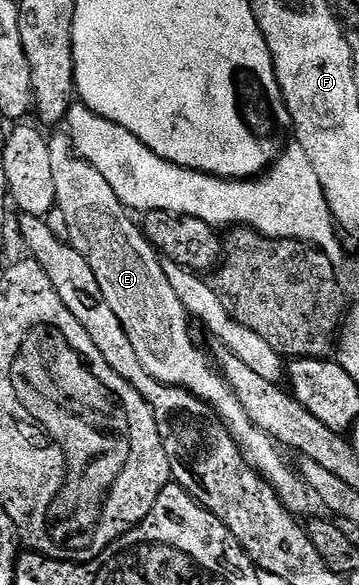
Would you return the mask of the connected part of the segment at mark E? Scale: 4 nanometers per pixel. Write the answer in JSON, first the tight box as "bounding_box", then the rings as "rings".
{"bounding_box":[48,135,314,518],"rings":[[[49,135],[48,145],[50,146],[50,167],[54,174],[56,207],[62,210],[63,216],[66,217],[67,227],[70,229],[67,241],[74,246],[74,250],[78,250],[78,254],[82,254],[82,258],[86,258],[86,262],[90,262],[90,270],[94,270],[94,278],[98,278],[98,286],[102,286],[102,295],[106,298],[106,302],[110,302],[110,310],[118,314],[118,322],[122,322],[122,330],[126,330],[126,338],[130,338],[134,351],[138,354],[138,362],[142,362],[142,366],[146,366],[148,373],[158,382],[168,384],[172,388],[185,388],[198,399],[206,401],[230,430],[230,434],[236,440],[236,445],[240,447],[241,456],[244,456],[249,466],[276,491],[282,506],[286,506],[286,510],[297,518],[307,517],[308,507],[314,504],[308,485],[301,478],[299,471],[293,465],[291,468],[284,461],[285,453],[276,440],[270,438],[270,434],[258,430],[254,422],[250,422],[250,417],[246,414],[242,402],[238,402],[238,394],[234,394],[234,390],[226,382],[220,369],[216,367],[213,357],[207,356],[196,345],[196,340],[192,337],[193,321],[182,306],[182,302],[178,302],[178,294],[174,294],[174,289],[170,287],[161,257],[144,236],[143,227],[137,221],[136,224],[132,221],[133,213],[124,207],[118,194],[114,194],[110,182],[106,182],[106,178],[102,178],[102,174],[98,174],[98,170],[94,170],[90,162],[86,162],[76,153],[71,136]]]}

